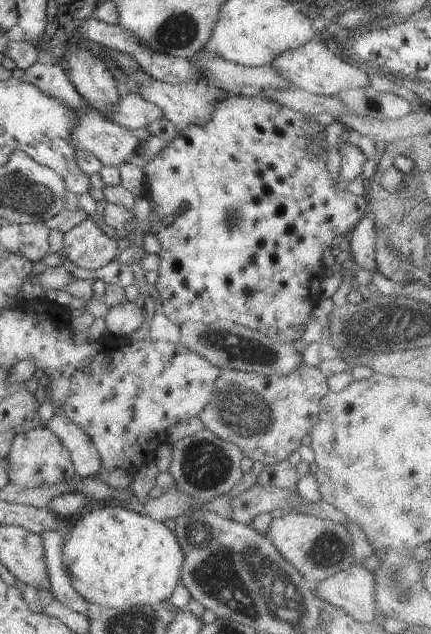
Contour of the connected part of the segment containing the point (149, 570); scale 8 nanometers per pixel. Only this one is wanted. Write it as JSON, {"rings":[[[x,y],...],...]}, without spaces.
{"rings":[[[122,506],[103,508],[82,513],[71,520],[69,535],[63,537],[63,563],[71,581],[71,587],[87,602],[109,608],[121,609],[159,604],[169,601],[180,582],[181,567],[186,553],[181,549],[174,531],[163,522],[155,521],[146,514],[127,510]]]}

